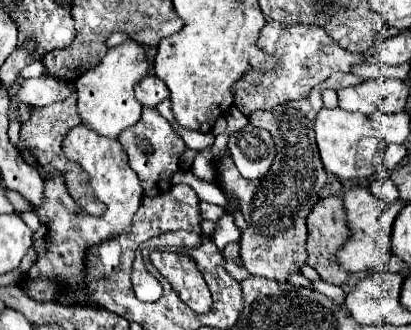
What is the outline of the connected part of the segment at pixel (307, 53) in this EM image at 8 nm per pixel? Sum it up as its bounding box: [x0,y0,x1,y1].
[234,20,364,116]

